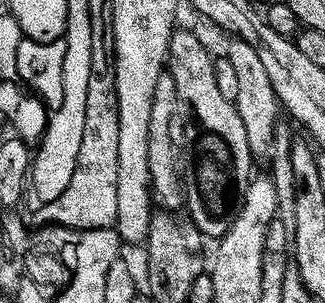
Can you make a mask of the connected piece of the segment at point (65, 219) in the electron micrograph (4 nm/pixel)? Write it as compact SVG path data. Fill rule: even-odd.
M92 95L85 111L85 139L73 183L61 199L46 206L48 222L65 229L115 229L117 226L117 147L121 136L119 108L113 95Z

